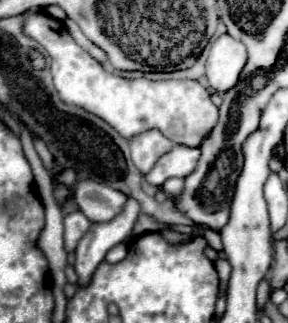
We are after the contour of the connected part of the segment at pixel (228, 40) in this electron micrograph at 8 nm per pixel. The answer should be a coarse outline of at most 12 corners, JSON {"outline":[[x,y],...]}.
{"outline":[[230,35],[218,37],[206,61],[215,92],[234,87],[248,51]]}

